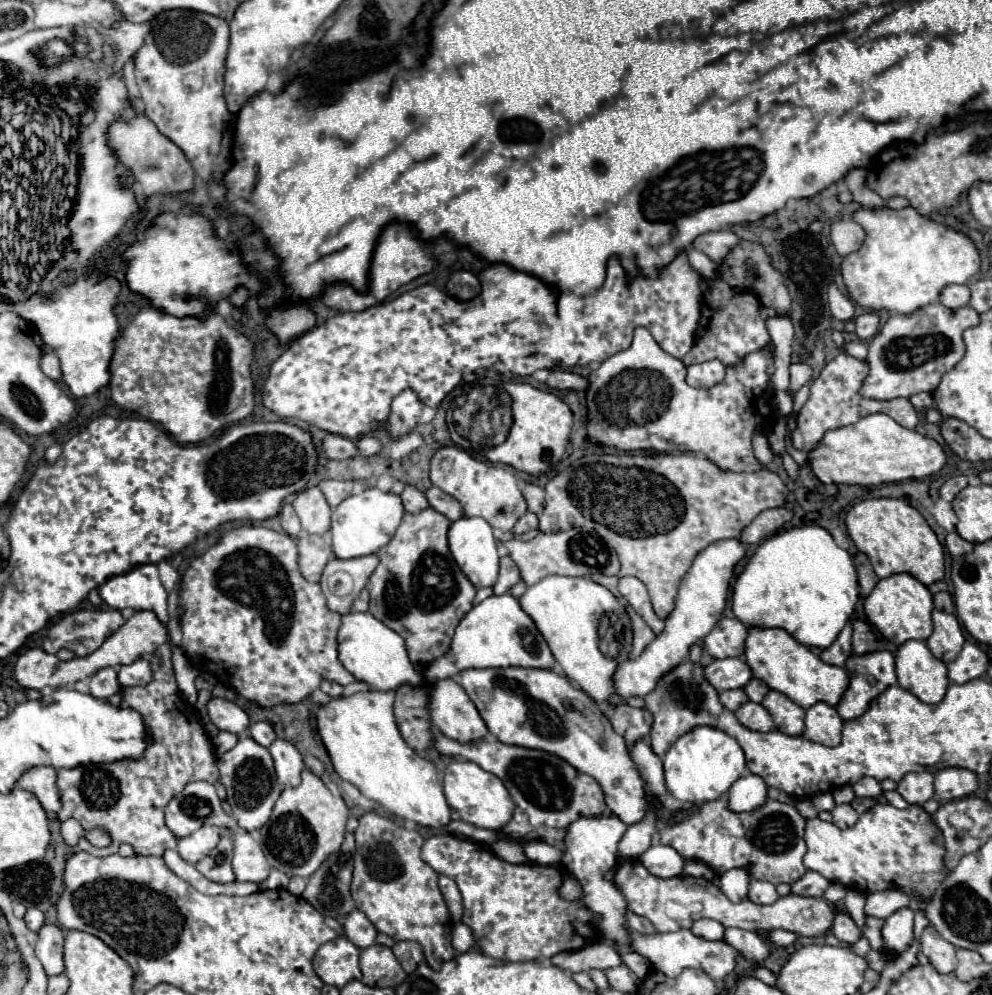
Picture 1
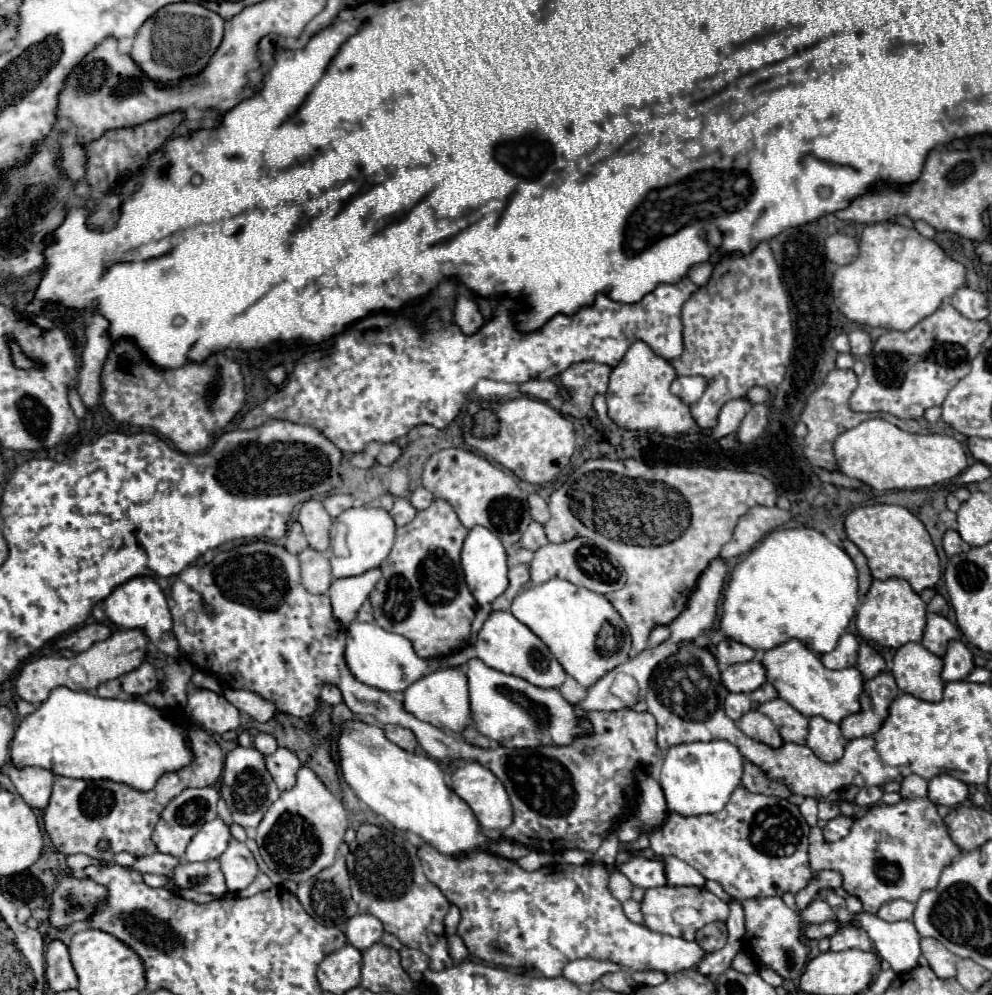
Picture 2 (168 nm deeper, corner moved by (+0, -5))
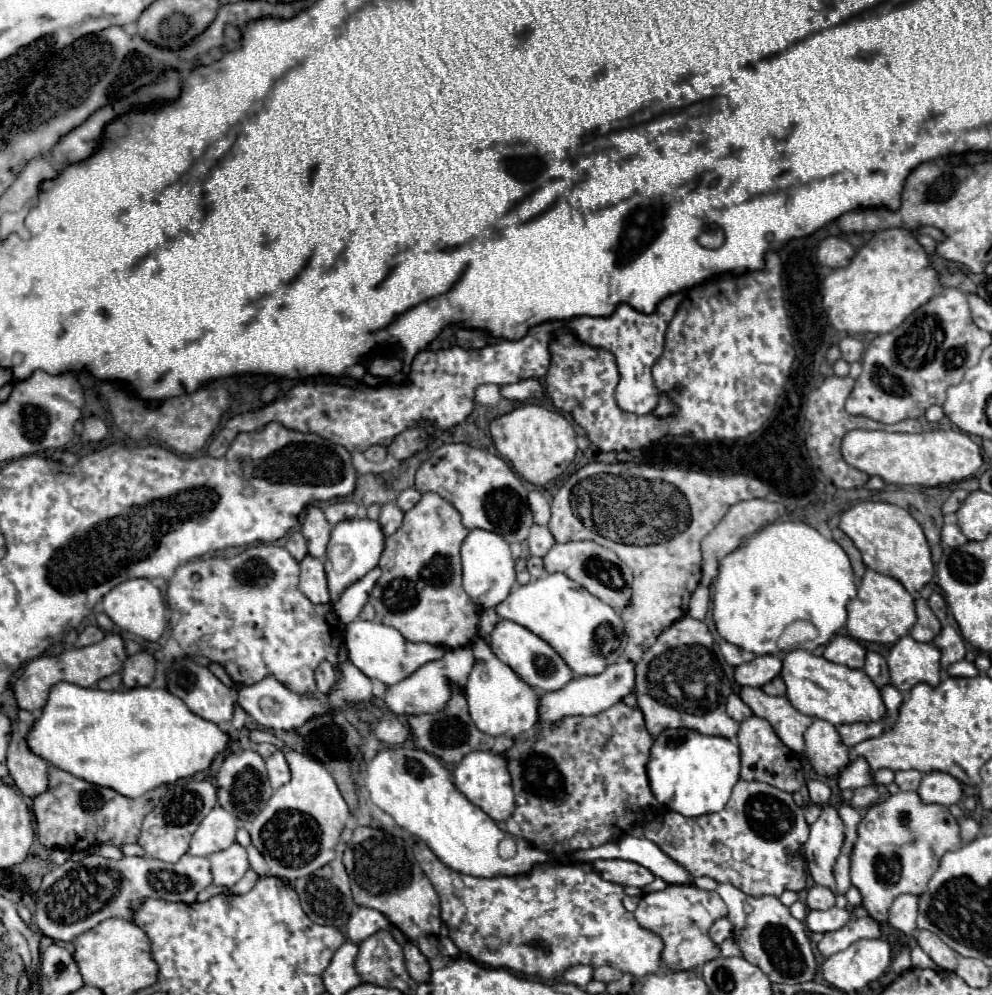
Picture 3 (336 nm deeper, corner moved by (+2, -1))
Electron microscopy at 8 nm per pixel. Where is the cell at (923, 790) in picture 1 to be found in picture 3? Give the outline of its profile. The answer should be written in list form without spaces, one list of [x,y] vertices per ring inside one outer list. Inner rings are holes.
[[[910,769],[910,771],[896,771],[896,785],[902,791],[916,791],[920,779],[922,779],[920,771],[914,771],[914,769]]]

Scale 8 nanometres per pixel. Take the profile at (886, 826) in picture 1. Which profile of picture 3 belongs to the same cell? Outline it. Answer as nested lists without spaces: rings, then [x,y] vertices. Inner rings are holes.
[[[898,791],[872,805],[858,825],[858,841],[852,849],[850,867],[852,885],[862,893],[862,905],[868,913],[880,923],[886,923],[892,901],[902,893],[922,895],[942,855],[960,845],[958,821],[948,807],[926,805],[914,791]]]

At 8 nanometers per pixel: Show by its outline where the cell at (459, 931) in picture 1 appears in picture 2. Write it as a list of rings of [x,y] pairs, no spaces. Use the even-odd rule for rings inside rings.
[[[450,935],[448,937],[448,953],[450,953],[450,957],[456,963],[468,959],[468,949],[466,949],[466,945],[464,945],[464,941],[462,941],[460,935]]]

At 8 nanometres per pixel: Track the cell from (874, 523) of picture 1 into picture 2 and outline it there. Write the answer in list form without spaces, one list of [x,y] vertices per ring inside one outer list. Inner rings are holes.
[[[898,505],[856,507],[844,521],[848,539],[866,555],[874,579],[906,579],[916,593],[934,587],[940,579],[940,559],[922,521]]]

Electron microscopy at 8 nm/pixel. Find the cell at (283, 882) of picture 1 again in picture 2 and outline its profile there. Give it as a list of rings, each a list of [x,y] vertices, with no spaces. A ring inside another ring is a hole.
[[[260,873],[244,891],[240,891],[238,895],[240,897],[252,897],[252,895],[256,895],[256,893],[260,893],[260,891],[268,891],[268,889],[272,889],[274,887],[274,883],[272,883],[272,879],[266,875],[266,873]]]

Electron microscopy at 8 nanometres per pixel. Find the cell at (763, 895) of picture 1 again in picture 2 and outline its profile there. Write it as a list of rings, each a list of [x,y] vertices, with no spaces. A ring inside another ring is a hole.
[[[760,897],[760,899],[744,899],[742,901],[746,915],[746,935],[744,947],[758,959],[760,965],[774,969],[784,979],[798,979],[808,959],[808,947],[796,935],[800,931],[800,921],[794,909],[786,907],[780,897]]]

